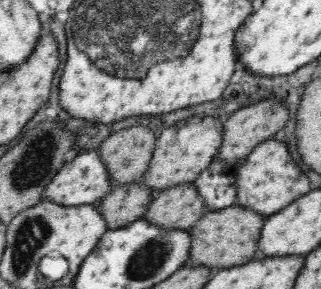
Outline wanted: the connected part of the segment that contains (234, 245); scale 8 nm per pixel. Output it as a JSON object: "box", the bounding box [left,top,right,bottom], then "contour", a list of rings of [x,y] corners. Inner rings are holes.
{"box":[189,204,263,268],"contour":[[[239,204],[217,208],[217,210],[206,210],[189,230],[192,238],[189,265],[227,268],[253,260],[257,252],[261,228],[263,228],[263,218],[259,213]]]}

